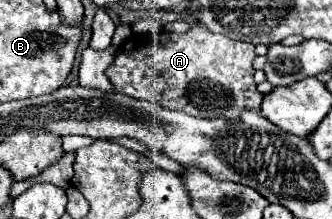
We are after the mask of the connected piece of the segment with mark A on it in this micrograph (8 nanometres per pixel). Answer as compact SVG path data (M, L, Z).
M196 23L182 35L162 31L130 37L118 49L114 63L106 69L106 77L116 93L156 101L194 117L236 119L244 109L260 111L262 95L254 83L254 57L254 45L214 35L202 23Z

